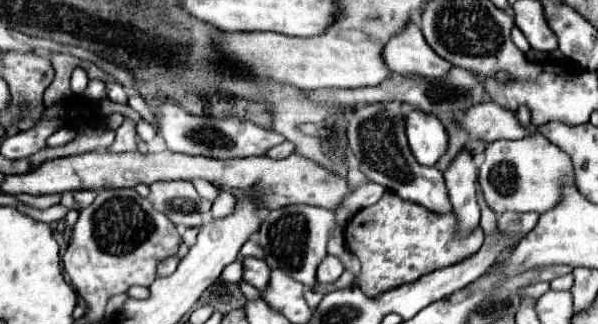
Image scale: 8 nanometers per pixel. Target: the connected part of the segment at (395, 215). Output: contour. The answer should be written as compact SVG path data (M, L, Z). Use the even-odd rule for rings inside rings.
M386 192L374 206L358 210L344 230L348 250L358 256L362 264L354 286L366 296L376 296L400 284L414 282L422 274L468 258L482 246L482 228L478 226L470 234L460 234L456 228L458 218L454 214L432 214L418 204L398 198L394 192Z

